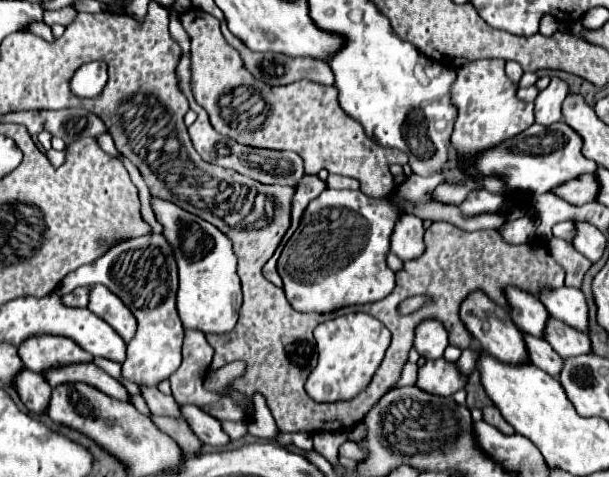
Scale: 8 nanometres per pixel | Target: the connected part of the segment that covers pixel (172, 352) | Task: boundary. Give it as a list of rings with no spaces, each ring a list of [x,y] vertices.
[[[153,233],[113,245],[95,263],[83,265],[69,273],[69,277],[59,283],[55,293],[63,297],[79,285],[105,285],[131,309],[139,323],[137,335],[127,345],[127,359],[123,361],[121,369],[123,379],[137,385],[159,385],[179,369],[185,329],[175,309],[177,263],[173,249],[163,235]]]

